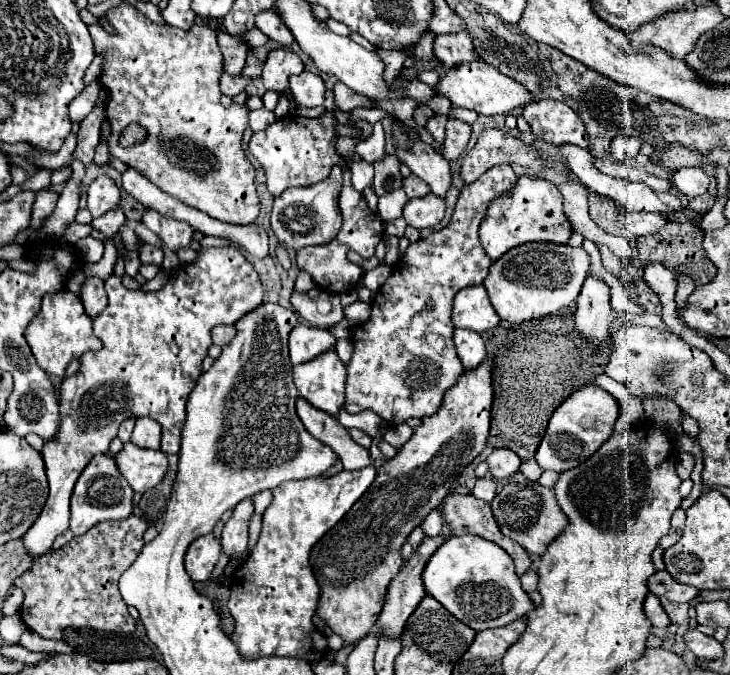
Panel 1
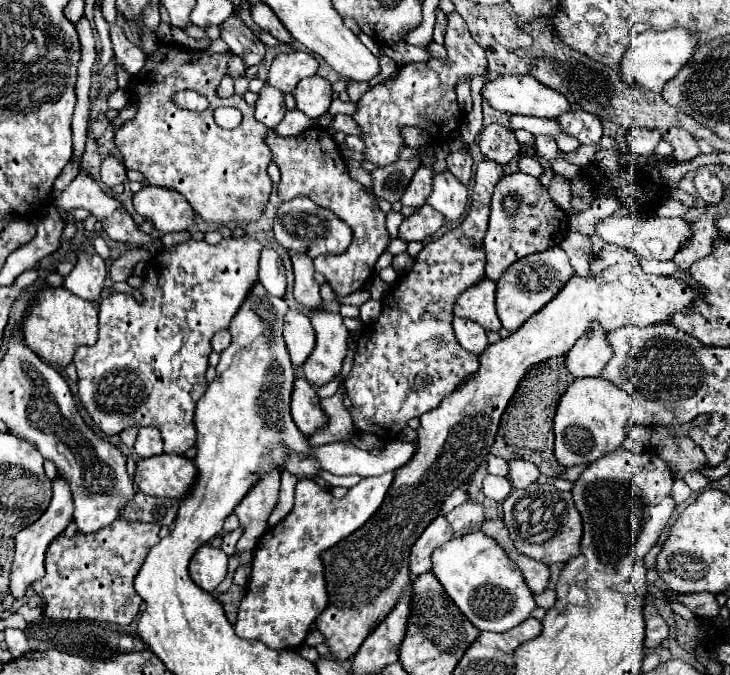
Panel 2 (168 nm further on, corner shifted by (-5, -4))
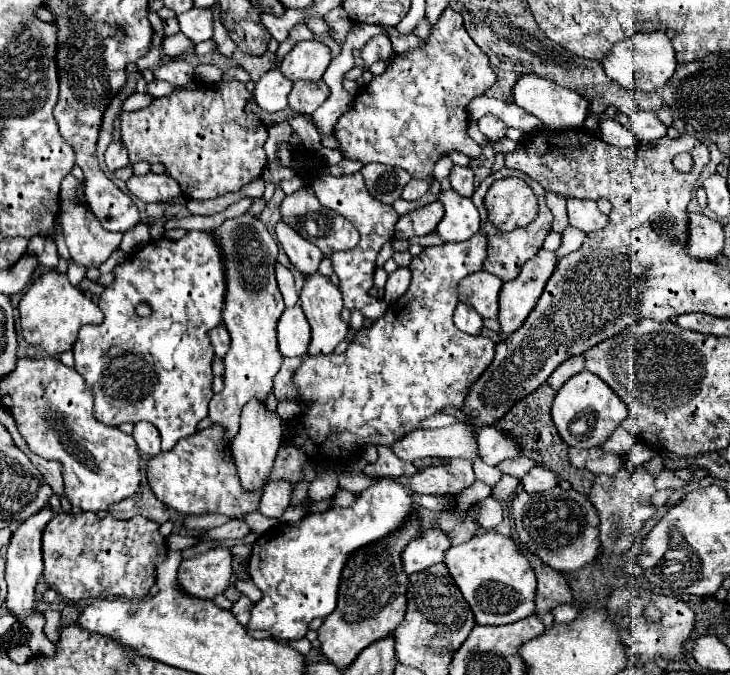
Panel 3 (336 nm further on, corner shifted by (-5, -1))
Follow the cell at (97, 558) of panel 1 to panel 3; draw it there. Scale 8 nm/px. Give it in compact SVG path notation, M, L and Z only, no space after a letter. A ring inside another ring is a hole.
M75 511L73 515L55 515L41 539L45 581L65 599L65 601L81 601L81 599L137 599L145 597L155 583L155 569L167 557L167 541L159 533L159 523L149 521L145 517L133 517L127 521L115 519L107 515L105 519L97 519L95 513Z

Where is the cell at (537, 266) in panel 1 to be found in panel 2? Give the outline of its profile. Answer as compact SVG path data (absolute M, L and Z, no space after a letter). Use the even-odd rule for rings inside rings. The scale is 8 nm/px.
M559 246L549 248L547 252L525 256L523 260L511 264L511 268L507 268L507 272L503 272L503 276L497 280L497 316L503 328L515 332L519 326L523 326L535 312L555 298L555 292L559 292L559 288L563 288L573 274L575 272L569 258Z

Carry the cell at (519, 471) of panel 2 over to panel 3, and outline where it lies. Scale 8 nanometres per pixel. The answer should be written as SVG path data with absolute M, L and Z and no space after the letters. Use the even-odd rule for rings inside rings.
M535 467L521 479L521 483L523 483L527 493L541 493L541 491L555 489L557 487L557 477L555 477L555 473L551 473L545 467Z

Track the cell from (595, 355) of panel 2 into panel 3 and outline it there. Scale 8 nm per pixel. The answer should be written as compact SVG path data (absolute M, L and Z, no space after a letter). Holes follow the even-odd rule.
M583 355L581 357L571 357L571 359L567 359L565 363L561 363L553 373L551 373L551 377L547 379L547 385L551 387L551 389L561 389L561 385L567 381L567 379L571 379L575 373L581 373L585 369L585 359L583 359Z

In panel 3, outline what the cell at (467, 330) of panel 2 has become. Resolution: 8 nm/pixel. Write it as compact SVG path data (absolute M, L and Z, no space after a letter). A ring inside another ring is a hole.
M459 301L457 307L455 307L453 321L455 321L455 325L457 325L461 331L465 331L465 333L469 333L469 335L479 335L479 333L481 333L481 327L483 327L483 319L479 317L479 313L475 313L475 309L467 307L467 305L461 303L461 301Z

